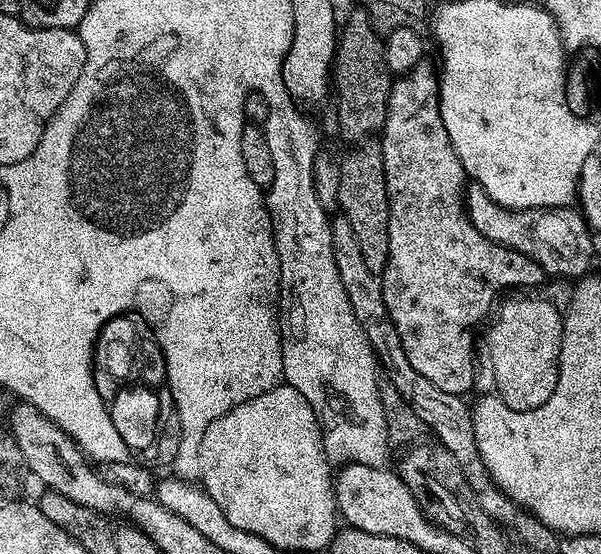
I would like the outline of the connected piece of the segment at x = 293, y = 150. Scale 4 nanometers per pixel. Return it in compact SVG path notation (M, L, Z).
M259 89L256 95L265 106L262 126L274 168L274 179L266 189L266 202L272 216L272 232L279 261L283 380L287 386L297 388L314 409L316 419L320 423L320 432L323 433L323 449L329 463L340 467L358 463L386 469L391 464L389 461L392 440L386 427L386 417L378 393L377 381L380 378L378 362L367 339L364 324L358 321L354 313L334 261L332 245L334 233L333 230L330 231L327 210L318 201L316 183L313 181L313 161L318 153L315 126L312 127L305 118L306 115L288 91L286 109L288 113L294 115L290 123L278 123L282 119L274 115L274 103L270 101L268 89L266 91Z

